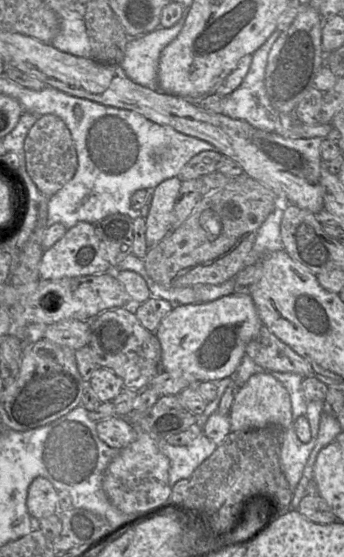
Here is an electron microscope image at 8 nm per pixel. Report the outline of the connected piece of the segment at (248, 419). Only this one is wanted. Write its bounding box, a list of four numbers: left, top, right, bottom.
[228,374,293,432]

